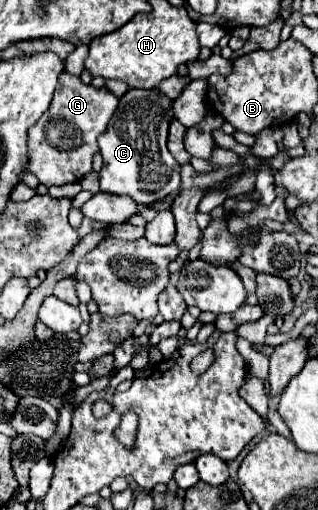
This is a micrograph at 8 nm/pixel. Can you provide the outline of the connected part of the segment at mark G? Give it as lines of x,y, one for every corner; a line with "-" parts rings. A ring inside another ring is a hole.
63,71
55,89
55,97
41,119
29,129
29,171
37,175
45,187
61,187
81,181
91,171
93,155
99,151
97,137
105,131
115,107
117,97
107,89
85,85
79,77

